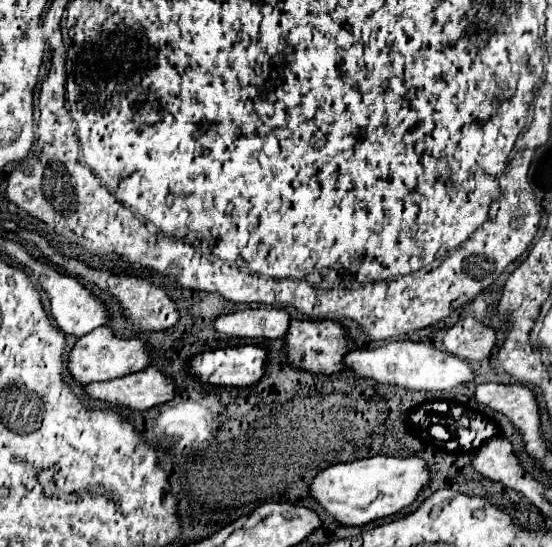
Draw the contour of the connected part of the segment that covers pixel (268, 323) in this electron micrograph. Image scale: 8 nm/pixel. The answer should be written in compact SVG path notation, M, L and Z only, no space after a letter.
M244 309L236 313L222 315L214 321L216 331L230 337L250 337L250 339L282 339L286 337L292 315L286 309Z

